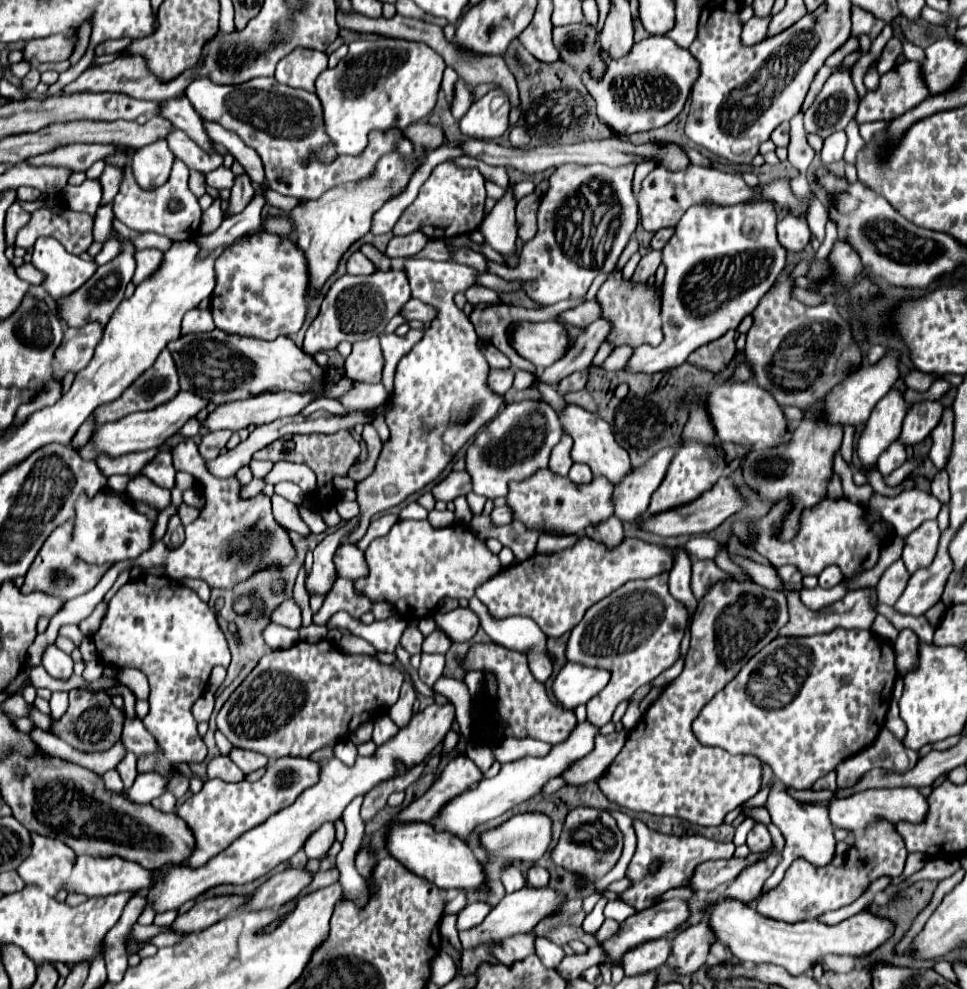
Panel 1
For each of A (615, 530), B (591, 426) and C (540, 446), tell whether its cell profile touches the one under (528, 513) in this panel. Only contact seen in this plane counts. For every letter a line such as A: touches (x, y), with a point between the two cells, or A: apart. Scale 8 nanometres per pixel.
A: touches (603, 520)
B: touches (606, 479)
C: touches (523, 480)

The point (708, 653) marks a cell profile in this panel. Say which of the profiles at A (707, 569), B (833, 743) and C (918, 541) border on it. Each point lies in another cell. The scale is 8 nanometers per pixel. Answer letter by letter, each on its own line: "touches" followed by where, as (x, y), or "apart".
A: touches (715, 585)
B: touches (713, 696)
C: apart

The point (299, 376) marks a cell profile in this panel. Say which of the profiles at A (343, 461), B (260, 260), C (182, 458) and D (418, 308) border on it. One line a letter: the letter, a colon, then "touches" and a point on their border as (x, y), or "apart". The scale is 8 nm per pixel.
A: apart
B: touches (250, 336)
C: apart
D: apart

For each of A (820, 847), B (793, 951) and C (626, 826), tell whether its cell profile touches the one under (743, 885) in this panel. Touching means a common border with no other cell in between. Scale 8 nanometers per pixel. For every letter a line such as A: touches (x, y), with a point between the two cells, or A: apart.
A: touches (772, 872)
B: touches (735, 901)
C: apart

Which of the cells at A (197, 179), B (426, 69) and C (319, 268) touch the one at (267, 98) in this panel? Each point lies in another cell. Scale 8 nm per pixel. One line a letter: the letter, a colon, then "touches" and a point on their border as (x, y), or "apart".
A: apart
B: touches (359, 154)
C: touches (354, 179)

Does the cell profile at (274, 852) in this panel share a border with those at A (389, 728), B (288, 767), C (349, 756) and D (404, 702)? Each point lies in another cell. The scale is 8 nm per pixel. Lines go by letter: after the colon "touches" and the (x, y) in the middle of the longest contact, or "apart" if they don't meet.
A: touches (389, 738)
B: touches (254, 827)
C: touches (344, 763)
D: touches (407, 722)

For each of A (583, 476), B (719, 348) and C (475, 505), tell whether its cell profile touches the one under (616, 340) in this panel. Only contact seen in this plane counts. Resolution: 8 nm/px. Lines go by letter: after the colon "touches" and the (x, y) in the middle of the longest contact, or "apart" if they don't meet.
A: apart
B: apart
C: apart

